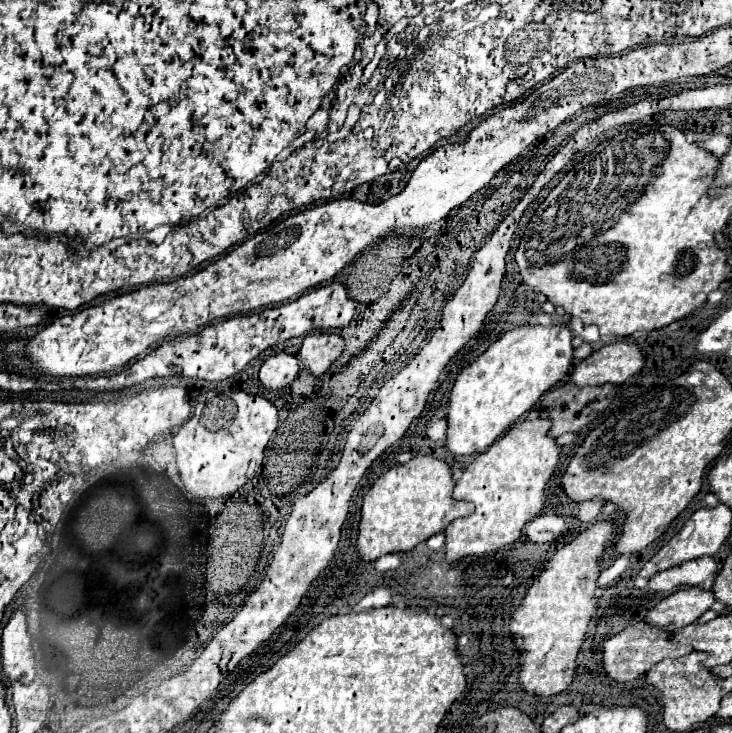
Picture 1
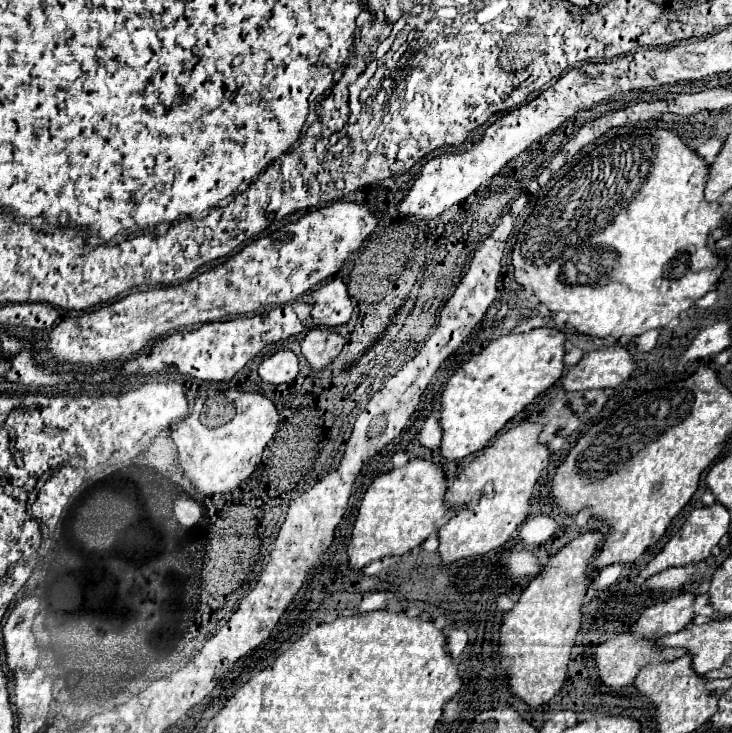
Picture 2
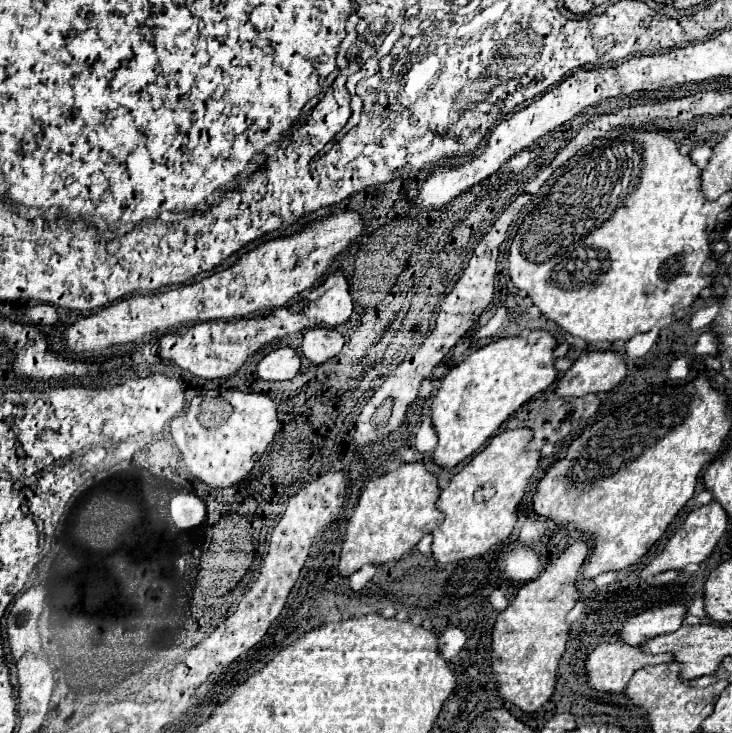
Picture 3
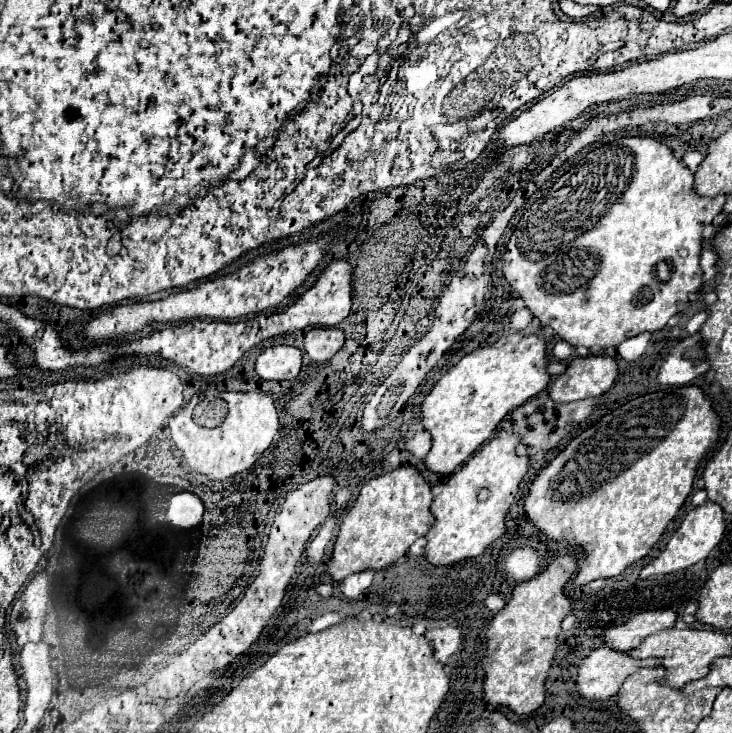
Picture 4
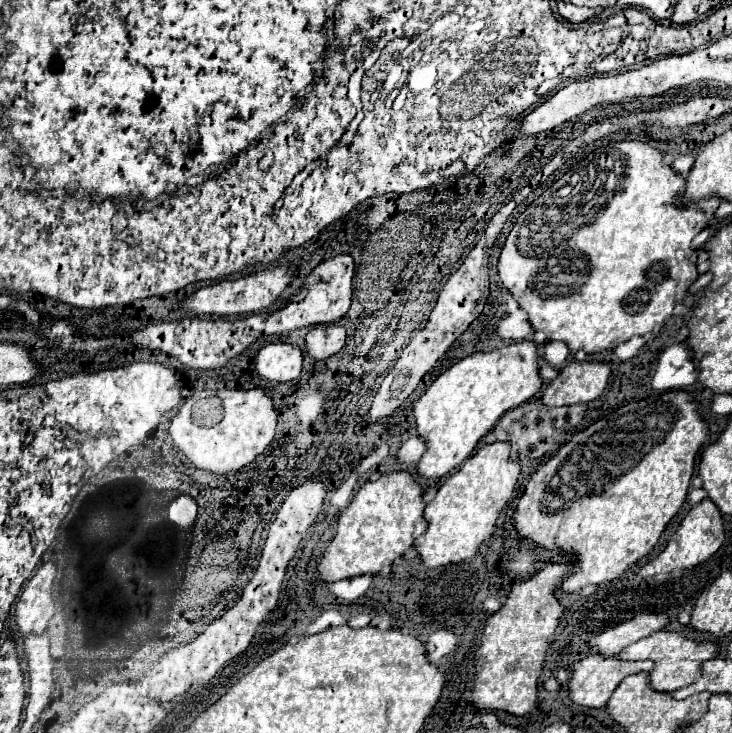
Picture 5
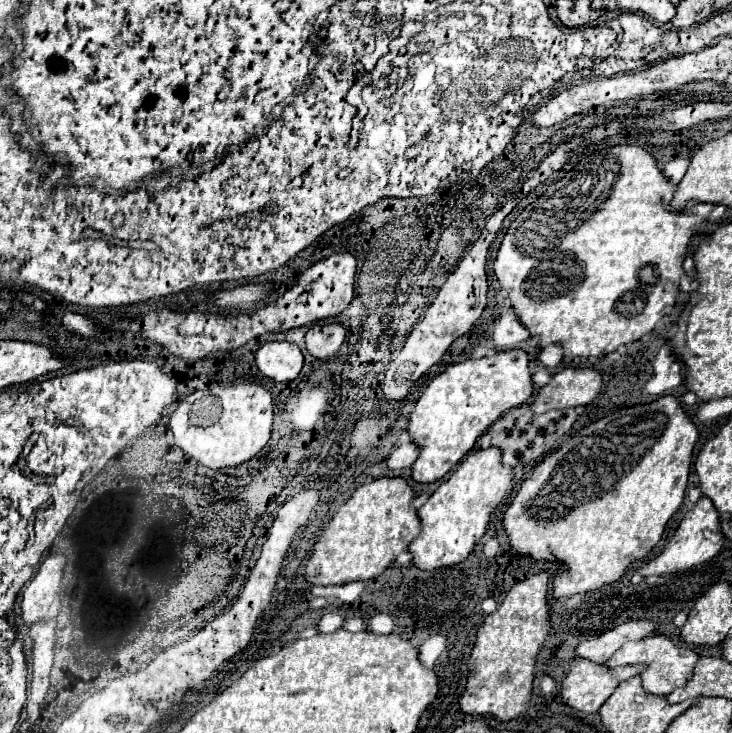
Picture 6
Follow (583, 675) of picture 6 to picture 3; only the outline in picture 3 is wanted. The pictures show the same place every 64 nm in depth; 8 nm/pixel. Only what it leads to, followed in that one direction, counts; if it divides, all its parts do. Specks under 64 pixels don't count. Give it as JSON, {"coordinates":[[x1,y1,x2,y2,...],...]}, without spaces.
{"coordinates":[[624,640,606,642,588,656,588,682,598,692,622,692,636,670,648,664,672,662,672,658,672,654,646,654,642,646,630,646]]}

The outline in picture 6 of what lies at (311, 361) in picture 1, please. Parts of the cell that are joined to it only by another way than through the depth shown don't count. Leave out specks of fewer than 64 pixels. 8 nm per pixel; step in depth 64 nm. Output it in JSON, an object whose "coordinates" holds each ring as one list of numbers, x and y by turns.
{"coordinates":[[316,322,310,326,310,330,306,332,306,348,308,352,314,356,314,358,320,358,320,360,326,360,328,354,336,354,344,342,344,336,346,336,346,330,338,324,338,322]]}

